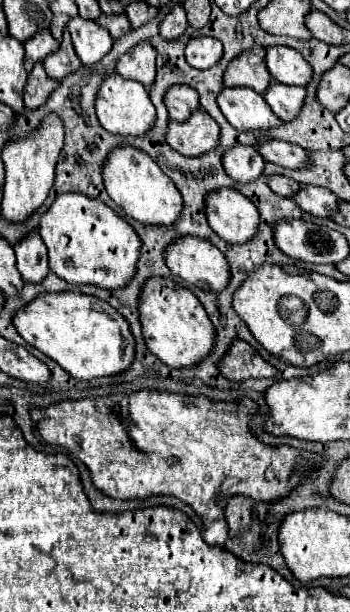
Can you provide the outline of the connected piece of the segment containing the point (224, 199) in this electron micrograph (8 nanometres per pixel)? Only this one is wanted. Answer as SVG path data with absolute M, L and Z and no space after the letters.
M219 189L207 195L207 221L227 243L247 243L259 229L259 209L233 189Z

